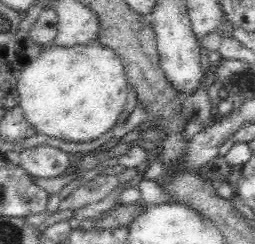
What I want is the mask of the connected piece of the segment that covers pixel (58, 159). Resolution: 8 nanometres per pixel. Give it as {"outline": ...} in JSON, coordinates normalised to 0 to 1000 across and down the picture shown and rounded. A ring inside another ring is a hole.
{"outline":[[[196,594],[78,615],[82,680],[141,725],[220,725],[267,684],[267,623]]]}

